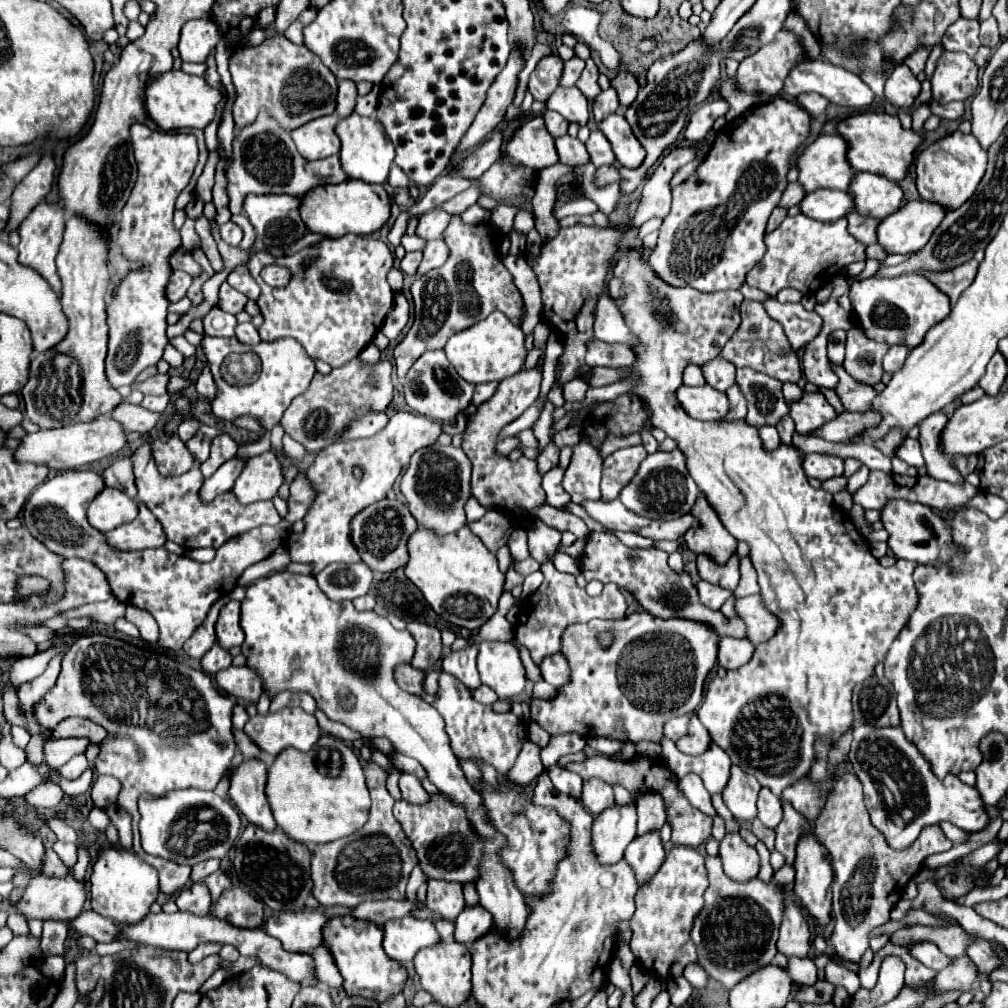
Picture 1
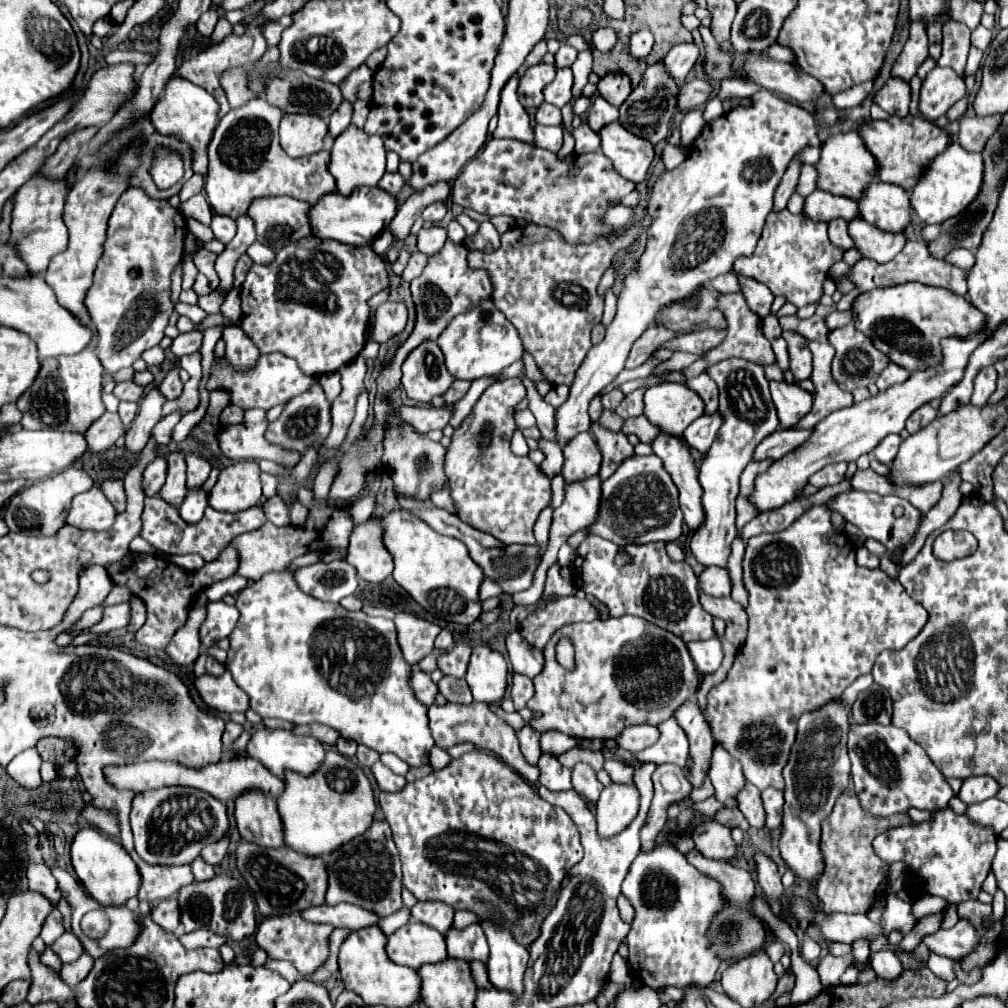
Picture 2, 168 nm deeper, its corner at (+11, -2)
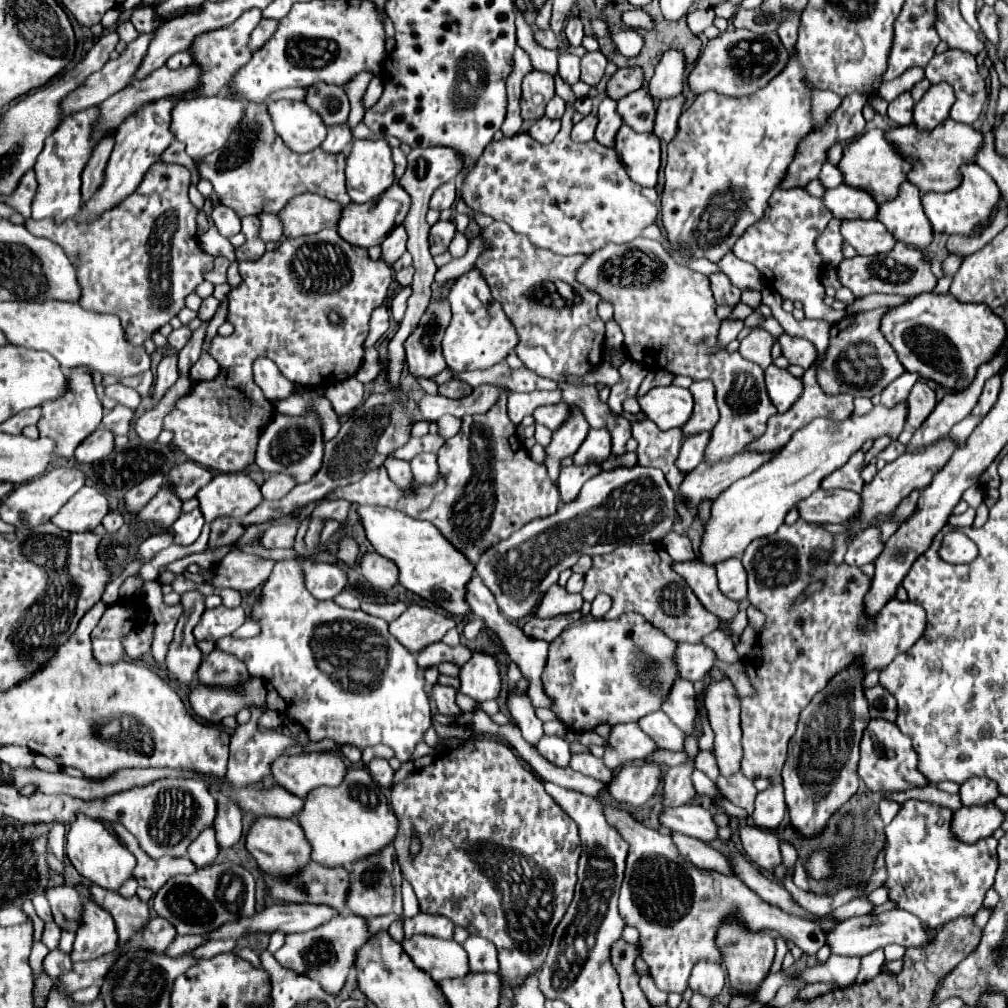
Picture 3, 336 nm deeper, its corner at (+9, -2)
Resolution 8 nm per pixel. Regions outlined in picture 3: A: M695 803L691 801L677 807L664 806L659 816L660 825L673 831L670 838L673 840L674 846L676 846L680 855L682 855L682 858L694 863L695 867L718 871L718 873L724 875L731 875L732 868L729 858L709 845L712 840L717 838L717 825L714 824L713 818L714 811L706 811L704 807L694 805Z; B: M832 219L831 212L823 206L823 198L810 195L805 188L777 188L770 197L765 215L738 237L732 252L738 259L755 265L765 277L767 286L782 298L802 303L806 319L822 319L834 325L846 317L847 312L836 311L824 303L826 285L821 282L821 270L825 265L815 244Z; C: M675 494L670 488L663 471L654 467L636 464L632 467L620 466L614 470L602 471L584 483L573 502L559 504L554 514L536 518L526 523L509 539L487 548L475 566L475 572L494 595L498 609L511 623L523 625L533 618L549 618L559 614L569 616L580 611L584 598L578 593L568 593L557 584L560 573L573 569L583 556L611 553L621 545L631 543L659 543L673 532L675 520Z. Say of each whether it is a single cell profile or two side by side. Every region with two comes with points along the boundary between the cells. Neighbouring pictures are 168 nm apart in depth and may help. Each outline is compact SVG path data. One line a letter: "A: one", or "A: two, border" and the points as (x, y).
A: two, border (673, 832), (677, 831), (688, 834), (691, 837), (700, 838), (708, 844)
B: one
C: two, border (556, 584), (541, 597), (536, 609), (537, 617)

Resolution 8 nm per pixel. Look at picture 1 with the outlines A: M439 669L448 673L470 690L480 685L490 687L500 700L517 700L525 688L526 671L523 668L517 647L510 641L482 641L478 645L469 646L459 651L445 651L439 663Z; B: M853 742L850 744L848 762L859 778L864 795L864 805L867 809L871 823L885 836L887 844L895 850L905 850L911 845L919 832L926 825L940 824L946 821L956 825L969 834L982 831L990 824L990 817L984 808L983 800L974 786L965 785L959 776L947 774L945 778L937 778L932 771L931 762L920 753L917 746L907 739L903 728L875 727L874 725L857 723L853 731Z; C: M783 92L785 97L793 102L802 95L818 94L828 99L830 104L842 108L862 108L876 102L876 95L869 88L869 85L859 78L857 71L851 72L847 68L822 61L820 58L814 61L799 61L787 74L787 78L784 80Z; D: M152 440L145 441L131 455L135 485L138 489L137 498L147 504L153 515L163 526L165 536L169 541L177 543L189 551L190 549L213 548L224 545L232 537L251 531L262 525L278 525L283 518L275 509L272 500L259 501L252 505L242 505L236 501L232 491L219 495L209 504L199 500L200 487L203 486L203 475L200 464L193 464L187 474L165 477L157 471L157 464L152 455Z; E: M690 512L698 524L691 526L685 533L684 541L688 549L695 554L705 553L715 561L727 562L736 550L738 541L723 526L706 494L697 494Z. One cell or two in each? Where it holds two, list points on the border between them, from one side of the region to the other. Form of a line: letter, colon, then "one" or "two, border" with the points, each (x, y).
A: two, border (477, 645), (475, 664), (482, 684)
B: one
C: one
D: one
E: one

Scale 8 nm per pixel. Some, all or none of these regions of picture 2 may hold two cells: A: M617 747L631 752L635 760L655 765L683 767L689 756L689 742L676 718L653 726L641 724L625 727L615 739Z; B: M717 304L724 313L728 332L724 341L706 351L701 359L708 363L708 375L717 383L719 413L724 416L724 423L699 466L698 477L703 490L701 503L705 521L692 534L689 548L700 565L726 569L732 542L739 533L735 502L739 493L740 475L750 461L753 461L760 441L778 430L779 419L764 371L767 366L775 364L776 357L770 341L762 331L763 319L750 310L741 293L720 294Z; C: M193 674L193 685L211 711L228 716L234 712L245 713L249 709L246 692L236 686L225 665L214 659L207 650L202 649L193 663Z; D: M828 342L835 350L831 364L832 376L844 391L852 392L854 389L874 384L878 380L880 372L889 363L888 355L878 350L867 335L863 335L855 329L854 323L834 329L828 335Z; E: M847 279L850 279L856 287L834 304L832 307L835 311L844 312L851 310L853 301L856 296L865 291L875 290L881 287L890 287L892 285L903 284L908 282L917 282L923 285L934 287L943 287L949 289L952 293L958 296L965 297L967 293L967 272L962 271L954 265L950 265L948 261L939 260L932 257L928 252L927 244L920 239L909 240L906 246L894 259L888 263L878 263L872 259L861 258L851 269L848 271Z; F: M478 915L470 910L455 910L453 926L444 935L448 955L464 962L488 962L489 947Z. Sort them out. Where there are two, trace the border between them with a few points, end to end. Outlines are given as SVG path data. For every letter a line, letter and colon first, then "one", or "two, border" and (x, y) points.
A: two, border (657, 725), (660, 734), (656, 741), (643, 749), (631, 752)
B: two, border (709, 366), (720, 360), (736, 357), (759, 364), (763, 368)
C: two, border (224, 669), (219, 675), (204, 673), (195, 677)
D: one
E: one
F: two, border (478, 923), (474, 922), (462, 929), (453, 926)

